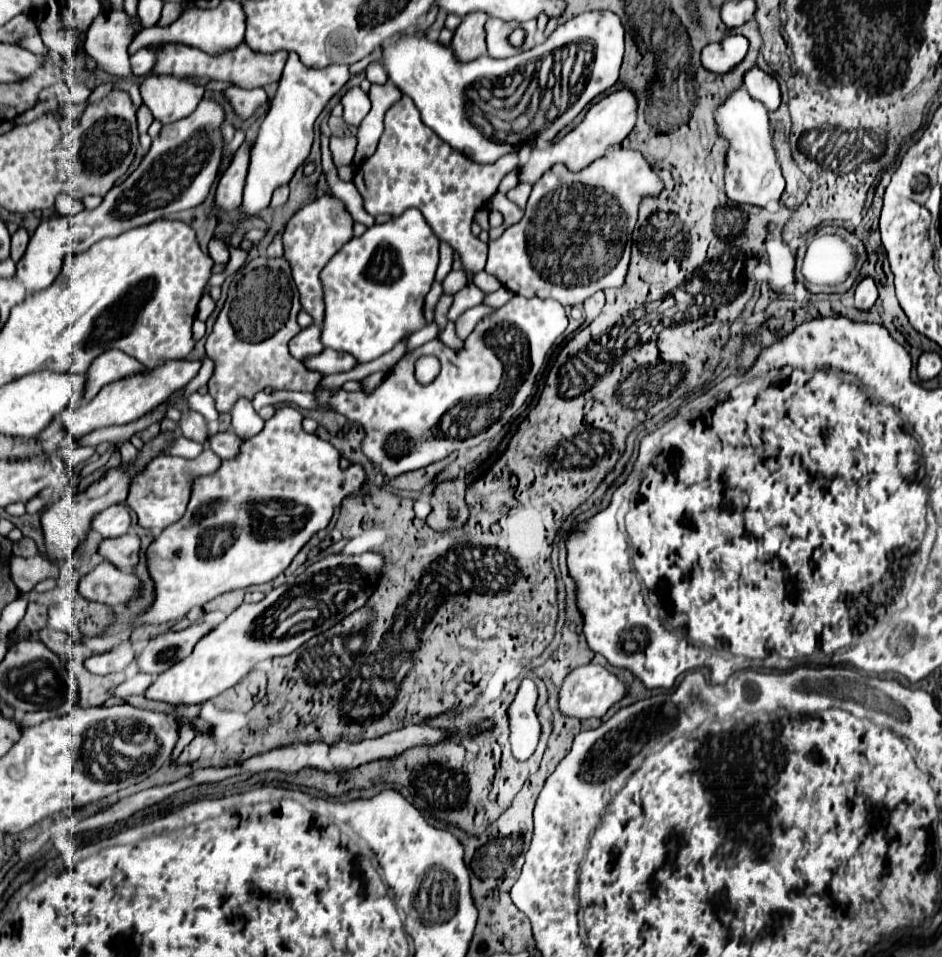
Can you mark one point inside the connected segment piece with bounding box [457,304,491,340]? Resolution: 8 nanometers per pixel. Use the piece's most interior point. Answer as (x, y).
(466, 323)

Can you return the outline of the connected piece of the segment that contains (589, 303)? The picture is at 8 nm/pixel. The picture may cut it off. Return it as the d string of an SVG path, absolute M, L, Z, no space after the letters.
M597 292L597 294L593 294L589 300L585 300L585 314L587 314L587 324L593 320L593 318L597 318L597 314L601 312L601 308L603 308L603 304L605 304L605 296L603 296L603 292Z

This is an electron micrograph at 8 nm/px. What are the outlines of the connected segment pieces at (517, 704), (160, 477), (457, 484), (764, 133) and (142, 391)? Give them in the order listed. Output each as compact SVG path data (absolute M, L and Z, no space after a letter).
M525 676L507 710L509 742L511 742L511 752L517 760L527 760L539 742L541 726L535 714L535 702L537 702L535 682L529 676Z
M205 448L197 458L187 460L179 456L169 456L163 454L161 458L155 458L153 462L147 464L147 468L133 480L129 496L127 496L127 506L137 514L139 526L143 528L167 528L173 522L179 522L185 514L189 496L191 496L191 480L197 476L205 476L215 472L221 466L221 458L211 450Z
M453 478L445 480L435 486L431 494L431 514L427 516L427 524L433 530L447 530L451 526L463 526L463 522L469 516L467 504L465 504L465 488L467 478Z
M741 86L733 90L727 100L715 110L715 124L717 136L727 140L727 154L725 154L725 192L735 202L747 202L755 206L763 206L767 210L775 210L783 190L785 178L777 164L775 148L771 144L769 132L769 116L767 108L753 100L747 90Z
M167 360L155 368L147 368L145 372L137 372L137 374L131 374L127 378L115 380L115 382L103 386L101 392L89 404L73 408L69 424L65 426L65 430L69 434L81 438L81 436L85 436L97 428L133 422L137 418L145 416L147 412L151 412L161 402L165 402L173 392L183 388L199 372L199 368L201 368L201 364L195 360L171 360L171 362Z

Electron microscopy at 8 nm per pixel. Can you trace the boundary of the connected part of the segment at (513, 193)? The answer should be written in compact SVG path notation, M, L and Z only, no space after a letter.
M517 184L513 190L509 190L509 192L507 192L507 198L523 210L523 208L525 208L525 204L527 204L529 192L531 192L531 184Z

